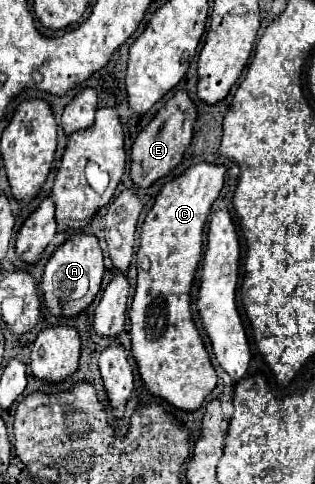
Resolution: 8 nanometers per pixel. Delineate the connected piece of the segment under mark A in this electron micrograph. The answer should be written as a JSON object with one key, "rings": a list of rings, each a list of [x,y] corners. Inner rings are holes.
{"rings":[[[77,233],[69,237],[63,245],[57,247],[57,251],[45,263],[45,273],[41,279],[45,305],[51,309],[53,315],[59,315],[59,309],[63,309],[63,315],[67,317],[79,315],[85,307],[89,307],[89,303],[97,295],[103,273],[105,267],[103,267],[103,251],[99,247],[99,239],[89,233]]]}

